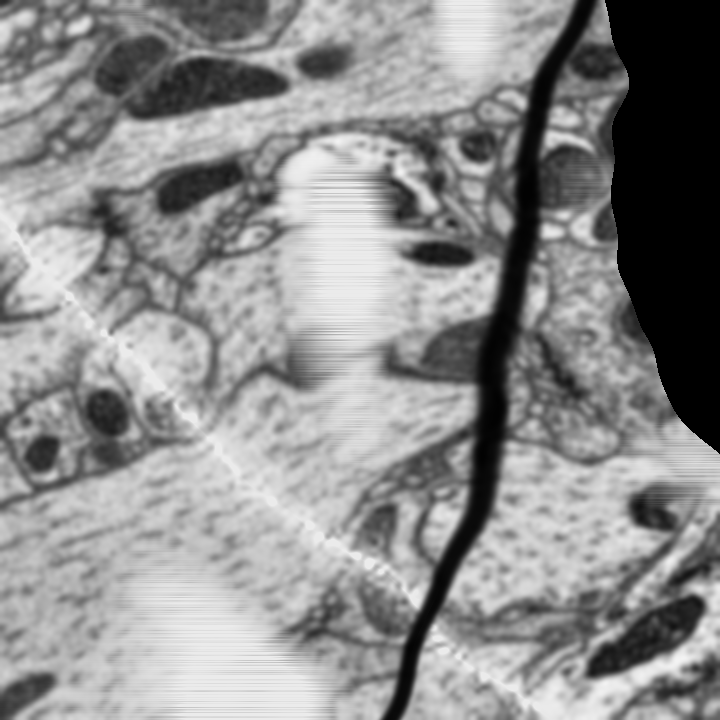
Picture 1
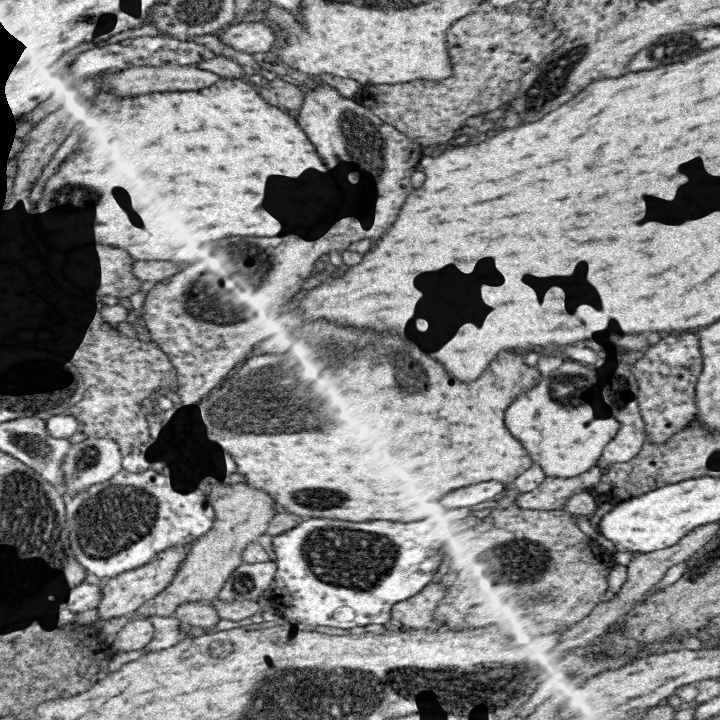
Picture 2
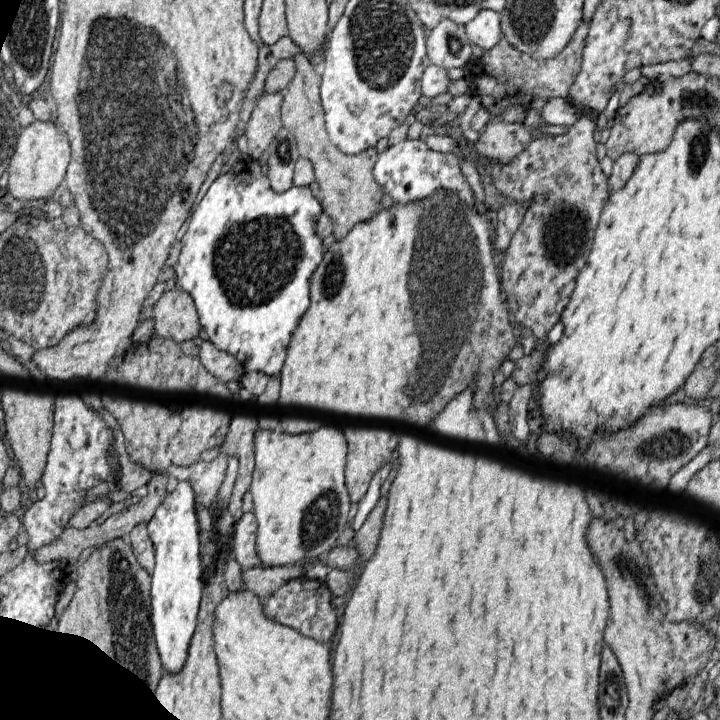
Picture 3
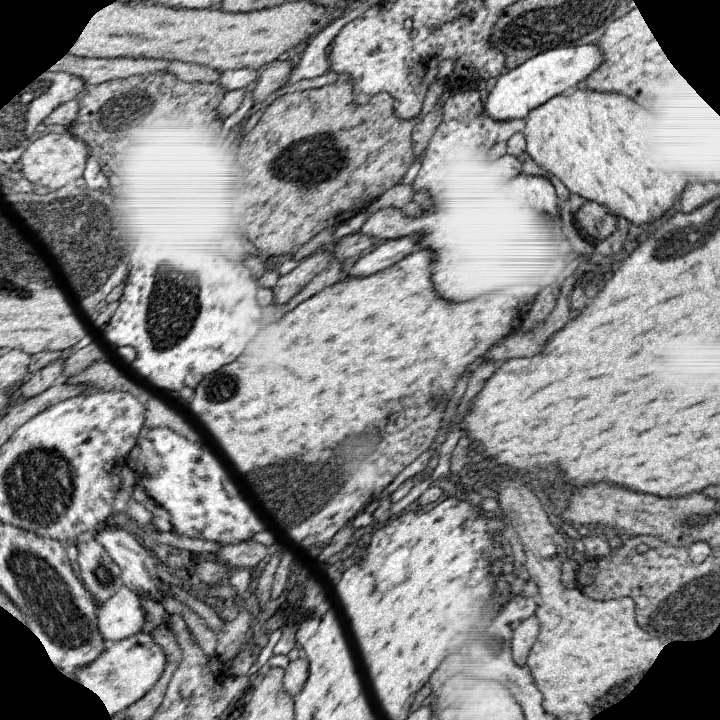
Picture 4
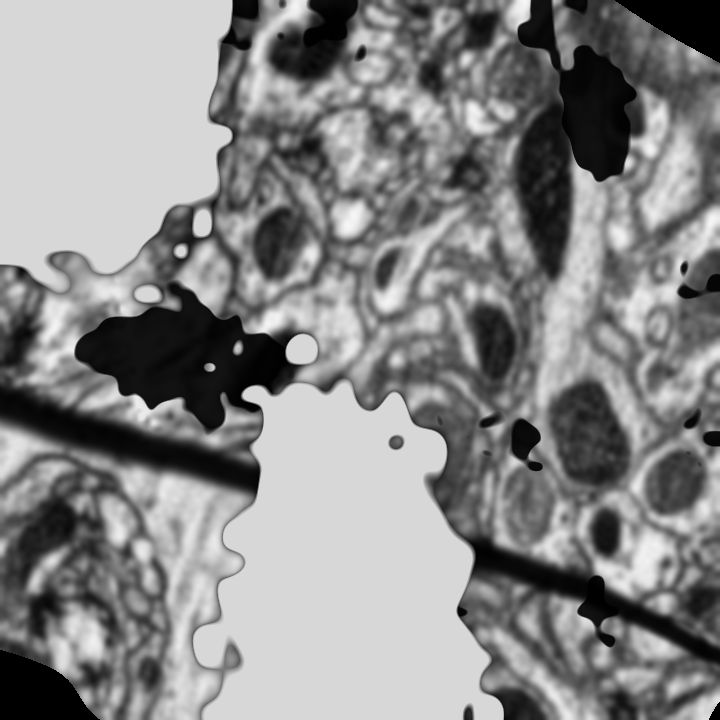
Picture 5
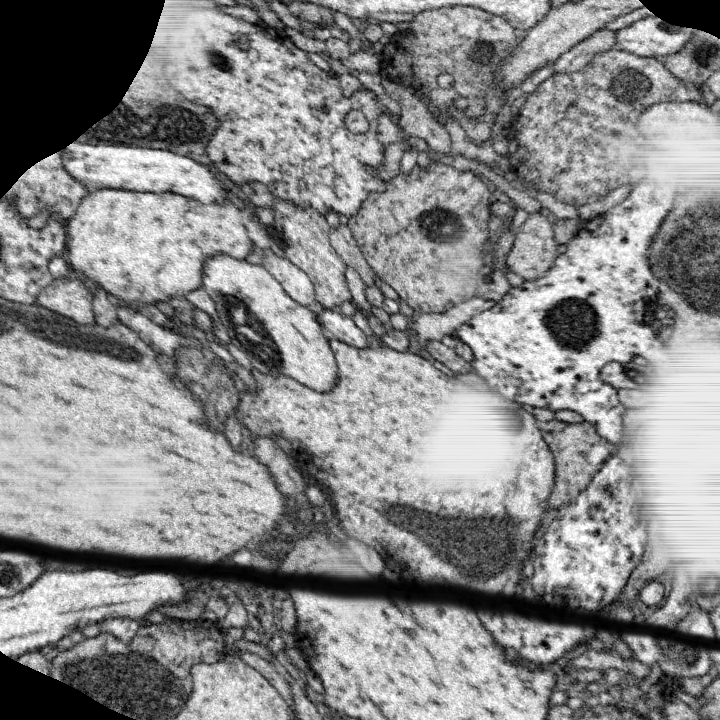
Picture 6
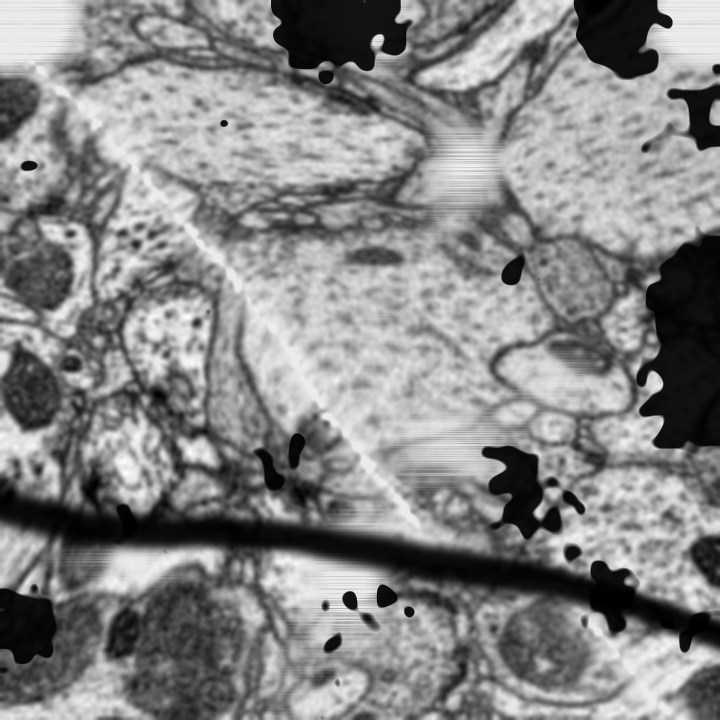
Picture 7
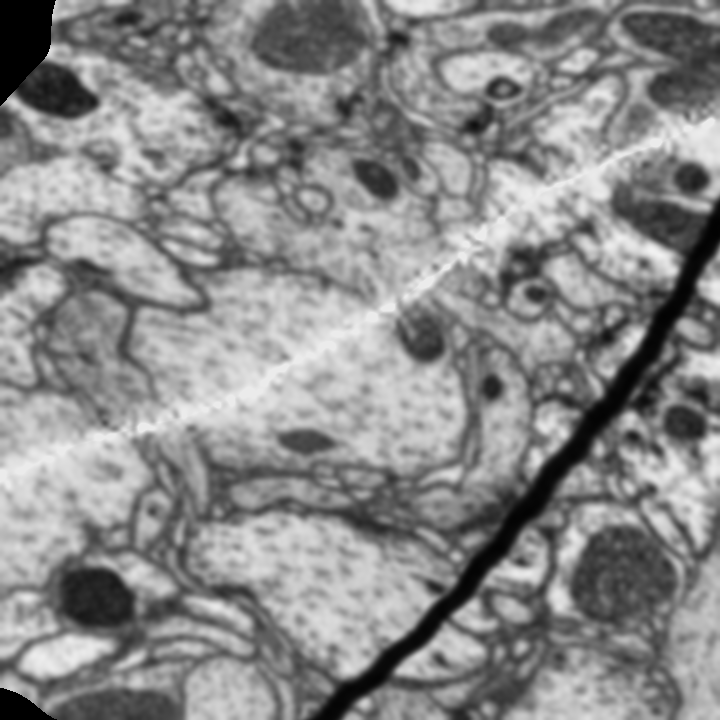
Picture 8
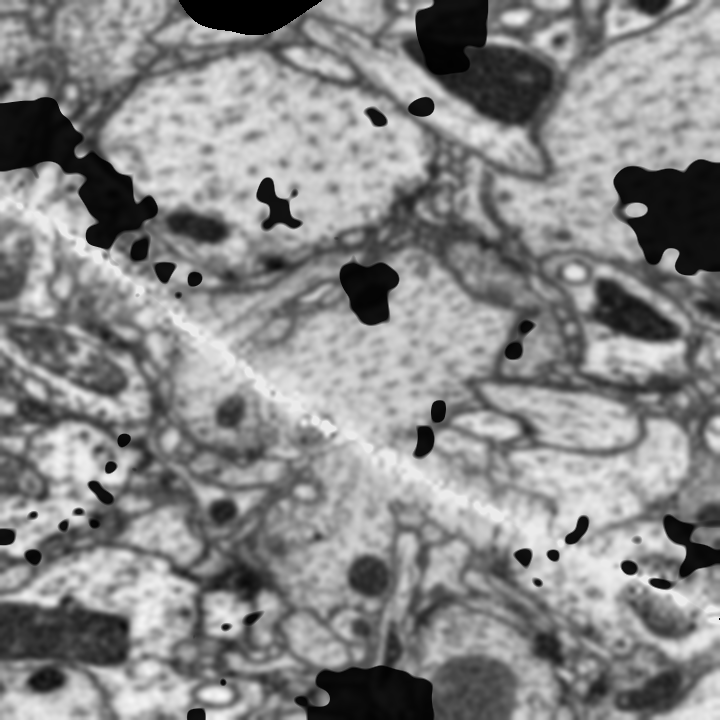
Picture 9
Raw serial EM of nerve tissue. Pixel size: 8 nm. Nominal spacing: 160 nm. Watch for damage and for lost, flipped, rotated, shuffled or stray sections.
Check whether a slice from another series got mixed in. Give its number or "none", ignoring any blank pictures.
5

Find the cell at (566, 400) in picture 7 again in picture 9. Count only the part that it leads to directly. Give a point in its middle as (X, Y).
(572, 417)

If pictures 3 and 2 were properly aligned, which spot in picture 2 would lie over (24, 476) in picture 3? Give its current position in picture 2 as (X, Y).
(681, 674)

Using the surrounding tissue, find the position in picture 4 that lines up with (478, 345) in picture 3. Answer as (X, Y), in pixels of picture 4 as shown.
(343, 502)

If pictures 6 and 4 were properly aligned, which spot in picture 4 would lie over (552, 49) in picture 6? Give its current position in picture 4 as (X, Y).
(188, 44)

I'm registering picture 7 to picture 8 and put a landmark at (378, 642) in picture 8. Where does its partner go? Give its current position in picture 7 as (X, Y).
(230, 112)

